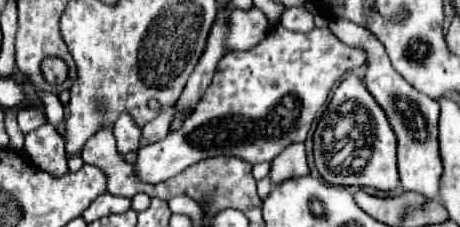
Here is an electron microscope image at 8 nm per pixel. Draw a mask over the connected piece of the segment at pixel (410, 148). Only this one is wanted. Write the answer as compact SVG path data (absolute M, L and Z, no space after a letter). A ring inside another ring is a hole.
M332 20L330 28L334 34L348 46L360 48L366 52L366 76L364 86L374 96L374 100L384 110L398 146L398 174L404 190L422 192L424 196L438 196L438 176L442 172L442 162L438 156L438 112L440 104L422 92L418 92L412 84L408 84L390 64L384 44L366 28L350 24L348 20Z

